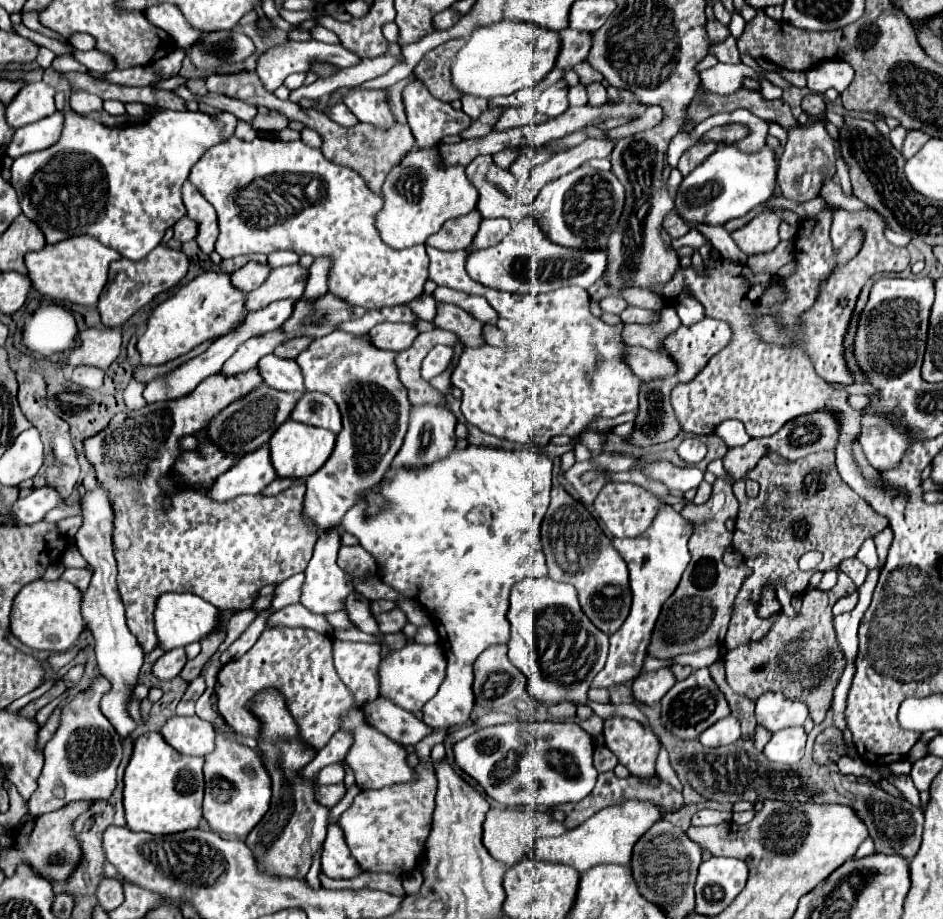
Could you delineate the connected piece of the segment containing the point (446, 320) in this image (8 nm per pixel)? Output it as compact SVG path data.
M438 303L438 315L436 315L434 323L442 329L456 333L460 337L460 341L464 343L464 347L476 347L476 343L482 341L480 339L482 323L474 315L460 309L458 305Z

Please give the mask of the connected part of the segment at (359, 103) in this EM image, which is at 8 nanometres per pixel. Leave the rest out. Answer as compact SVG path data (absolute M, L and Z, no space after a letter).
M338 89L344 95L346 107L356 115L362 123L372 123L378 127L390 127L394 123L394 115L390 113L390 105L386 103L386 93L378 91L356 91L356 89Z

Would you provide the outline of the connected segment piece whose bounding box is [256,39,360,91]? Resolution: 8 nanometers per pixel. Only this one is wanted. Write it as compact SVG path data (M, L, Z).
M284 41L276 47L270 47L266 53L262 53L256 59L256 73L262 79L262 83L266 85L268 91L274 91L276 87L282 85L282 81L294 73L294 71L308 71L314 63L330 63L336 67L350 67L356 65L360 61L358 55L350 53L348 49L344 49L342 45L326 45L326 43L318 43L318 41L308 41L308 43L298 43L298 41Z

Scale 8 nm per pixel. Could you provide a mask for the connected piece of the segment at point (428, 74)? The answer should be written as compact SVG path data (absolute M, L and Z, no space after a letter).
M452 39L436 49L428 51L422 61L414 67L414 77L418 77L428 91L442 99L442 101L456 101L460 99L460 91L452 85L450 79L450 67L456 51L464 45L464 39Z

